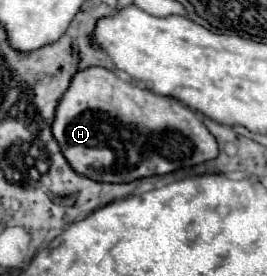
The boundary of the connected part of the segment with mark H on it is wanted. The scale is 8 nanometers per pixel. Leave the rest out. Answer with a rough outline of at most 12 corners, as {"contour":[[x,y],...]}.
{"contour":[[106,67],[74,75],[52,131],[106,183],[194,167],[216,139]]}

